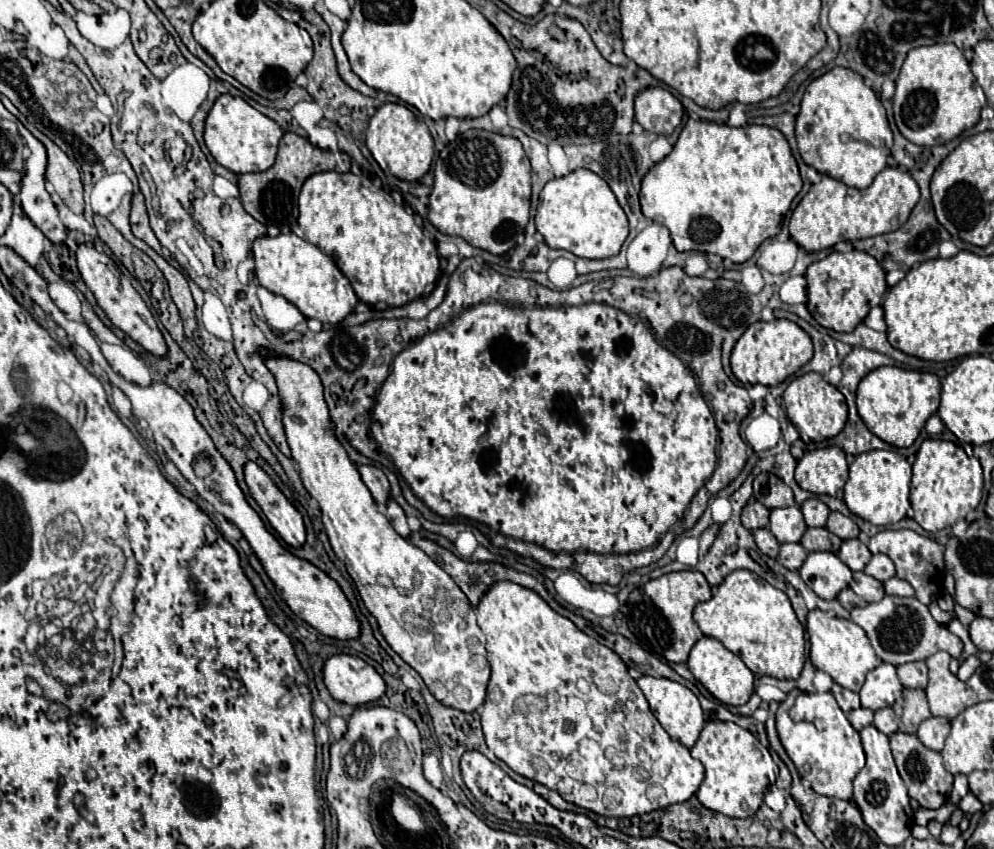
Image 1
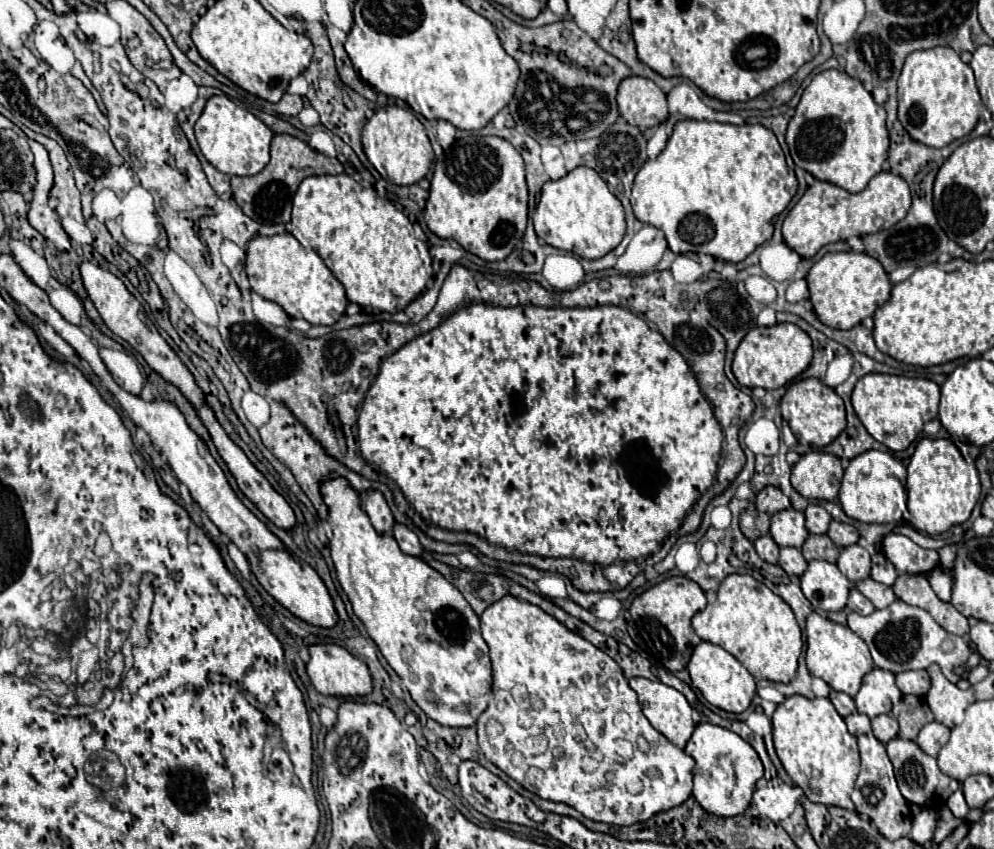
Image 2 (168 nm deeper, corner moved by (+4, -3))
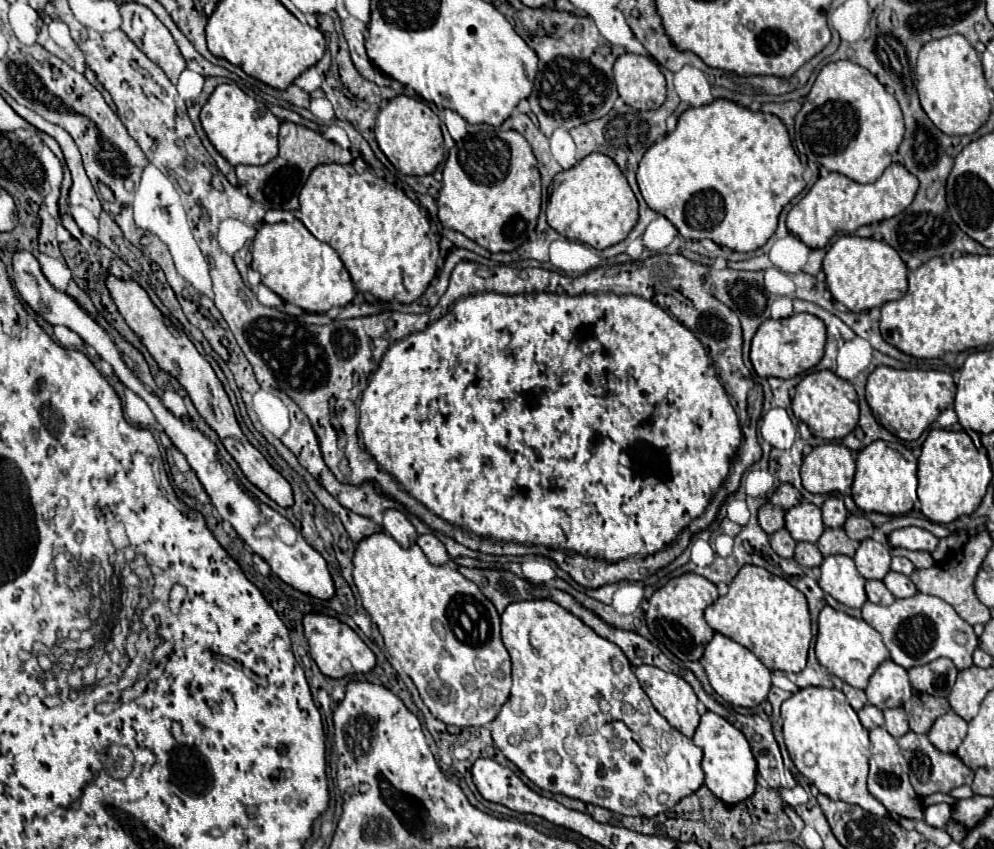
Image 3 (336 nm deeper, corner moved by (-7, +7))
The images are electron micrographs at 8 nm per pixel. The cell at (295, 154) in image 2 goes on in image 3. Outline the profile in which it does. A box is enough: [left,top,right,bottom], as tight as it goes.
[236,122,352,210]

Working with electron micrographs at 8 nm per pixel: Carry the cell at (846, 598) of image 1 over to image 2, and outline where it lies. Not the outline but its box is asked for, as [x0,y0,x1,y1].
[847,588,875,616]

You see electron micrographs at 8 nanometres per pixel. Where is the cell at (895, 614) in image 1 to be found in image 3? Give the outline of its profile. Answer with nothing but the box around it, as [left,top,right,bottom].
[862,594,978,670]

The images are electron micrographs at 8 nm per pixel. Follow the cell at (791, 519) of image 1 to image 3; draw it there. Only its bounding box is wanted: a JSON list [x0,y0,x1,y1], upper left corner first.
[786,502,824,542]

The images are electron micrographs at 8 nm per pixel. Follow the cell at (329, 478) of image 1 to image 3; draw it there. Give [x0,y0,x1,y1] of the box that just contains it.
[352,530,510,726]

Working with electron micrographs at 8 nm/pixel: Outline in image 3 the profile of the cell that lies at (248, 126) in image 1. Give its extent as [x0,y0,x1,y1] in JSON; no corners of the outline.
[200,84,280,164]

